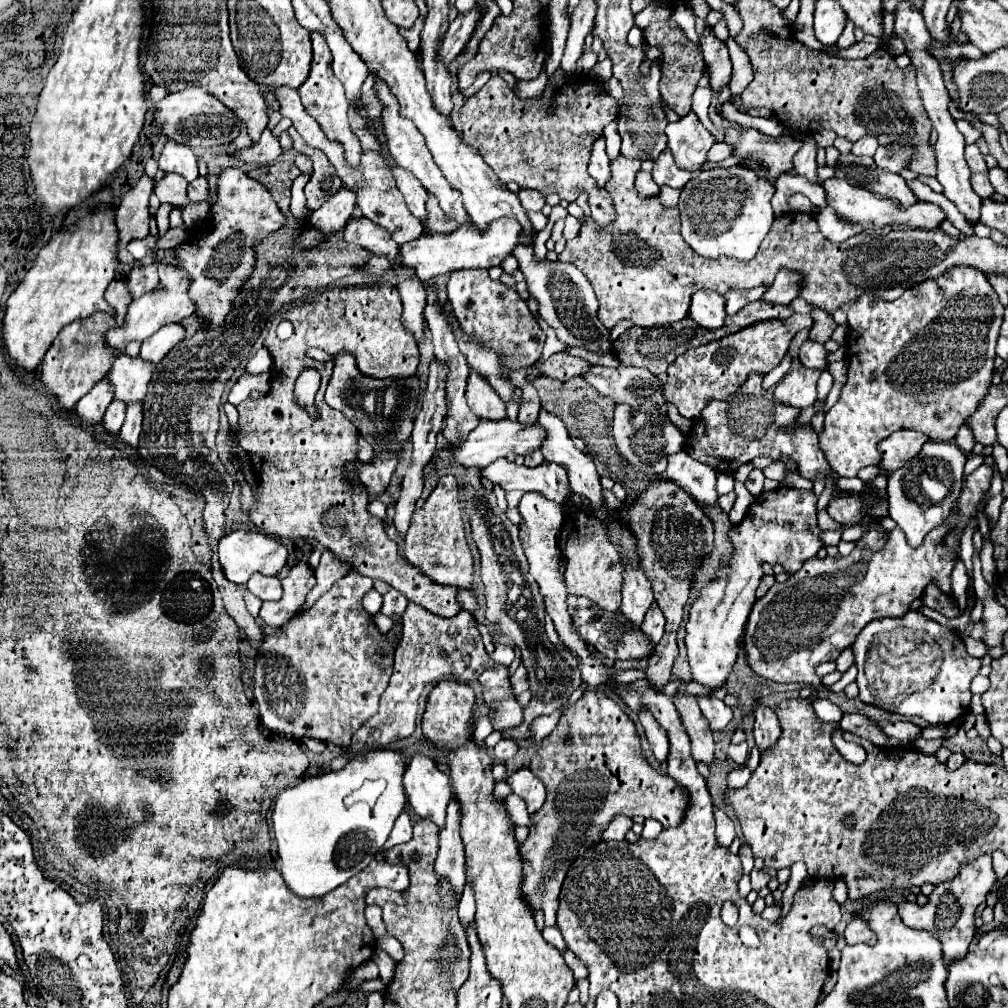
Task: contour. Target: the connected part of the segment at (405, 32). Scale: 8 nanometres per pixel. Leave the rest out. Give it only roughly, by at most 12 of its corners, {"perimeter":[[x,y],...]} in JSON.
{"perimeter":[[418,17],[410,29],[400,29],[412,51],[420,47],[424,17]]}

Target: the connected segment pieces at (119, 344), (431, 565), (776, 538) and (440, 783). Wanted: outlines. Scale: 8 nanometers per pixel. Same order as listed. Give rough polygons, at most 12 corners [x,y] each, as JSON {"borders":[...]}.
{"borders":[[[157,266],[160,289],[134,299],[108,345],[126,347],[196,311],[190,275]],[[454,477],[414,511],[402,553],[436,583],[472,587]],[[784,485],[728,531],[684,643],[692,681],[726,683],[764,577],[824,547],[814,491]],[[414,755],[404,789],[414,813],[444,829],[448,775]]]}

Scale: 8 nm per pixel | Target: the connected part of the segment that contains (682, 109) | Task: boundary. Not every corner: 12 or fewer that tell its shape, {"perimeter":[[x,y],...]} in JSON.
{"perimeter":[[674,19],[644,29],[662,51],[660,95],[684,117],[706,71]]}

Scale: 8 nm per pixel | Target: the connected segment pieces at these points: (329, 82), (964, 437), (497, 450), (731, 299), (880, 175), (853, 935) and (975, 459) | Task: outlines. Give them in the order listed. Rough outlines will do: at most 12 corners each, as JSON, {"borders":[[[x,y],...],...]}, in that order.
{"borders":[[[312,33],[310,75],[298,89],[306,113],[356,165],[362,147],[346,117],[332,55]],[[962,425],[956,433],[956,445],[964,453],[972,451],[974,435]],[[510,419],[482,421],[464,447],[436,467],[476,465],[542,447],[546,429]],[[766,287],[728,291],[726,311],[738,313],[752,301],[762,301]],[[840,153],[834,173],[900,207],[916,201],[906,181],[854,153]],[[860,919],[846,927],[848,945],[876,943],[876,933],[868,931]],[[968,453],[963,483],[970,473],[984,463],[984,457]]]}

